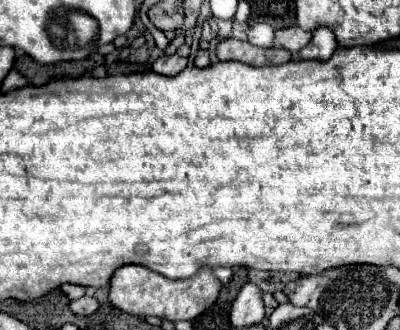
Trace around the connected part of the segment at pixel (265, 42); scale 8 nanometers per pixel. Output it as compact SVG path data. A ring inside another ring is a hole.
M252 24L248 28L248 42L260 48L272 48L272 38L274 38L274 28L270 24Z

